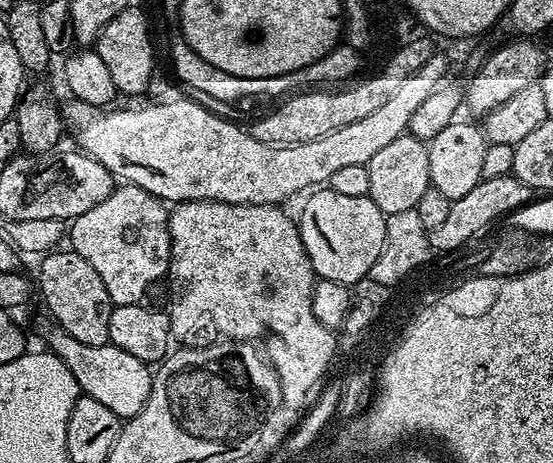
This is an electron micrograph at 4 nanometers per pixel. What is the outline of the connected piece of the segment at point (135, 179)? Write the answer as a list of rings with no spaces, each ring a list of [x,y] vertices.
[[[435,52],[415,76],[407,76],[407,80],[393,93],[387,104],[371,112],[371,116],[363,116],[363,120],[355,120],[355,124],[347,124],[335,132],[327,132],[319,140],[311,140],[294,146],[272,146],[263,144],[263,140],[255,140],[248,129],[236,126],[217,114],[212,114],[205,106],[192,102],[189,98],[177,98],[174,102],[157,102],[154,106],[137,106],[134,110],[113,110],[83,104],[69,100],[66,106],[60,107],[64,125],[73,133],[73,138],[84,153],[90,154],[103,168],[113,173],[114,179],[122,183],[138,186],[151,196],[161,199],[166,204],[179,202],[226,202],[227,204],[264,204],[276,206],[285,204],[288,198],[296,196],[300,190],[321,188],[328,183],[339,168],[351,164],[368,166],[371,156],[378,154],[386,144],[391,144],[409,129],[411,116],[415,116],[419,104],[427,100],[446,81],[445,58],[441,52]]]

